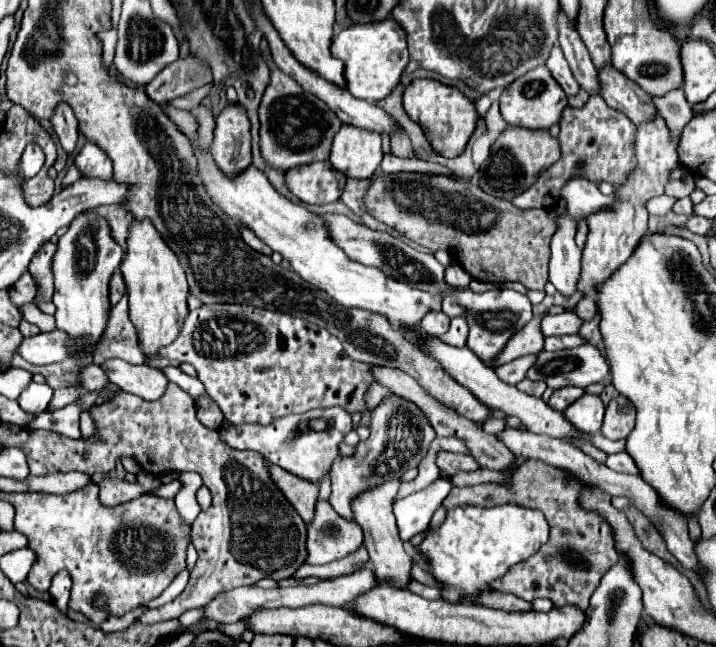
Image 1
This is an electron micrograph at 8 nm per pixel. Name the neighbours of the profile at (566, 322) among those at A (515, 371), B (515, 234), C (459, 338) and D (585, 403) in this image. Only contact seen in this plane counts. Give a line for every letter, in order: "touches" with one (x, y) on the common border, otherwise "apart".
A: apart
B: apart
C: apart
D: apart

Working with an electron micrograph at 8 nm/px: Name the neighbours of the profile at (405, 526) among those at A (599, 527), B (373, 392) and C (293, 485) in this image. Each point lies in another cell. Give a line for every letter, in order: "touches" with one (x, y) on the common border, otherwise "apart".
A: touches (447, 495)
B: apart
C: apart

